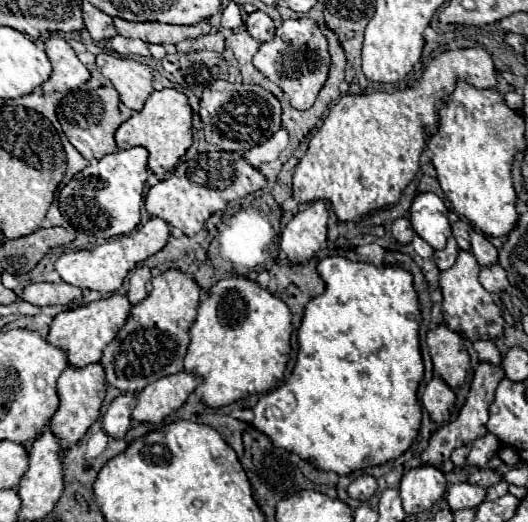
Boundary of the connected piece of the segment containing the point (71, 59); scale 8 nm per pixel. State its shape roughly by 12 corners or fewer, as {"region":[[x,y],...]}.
{"region":[[49,37],[53,65],[43,93],[71,91],[89,81],[87,67],[63,37]]}

